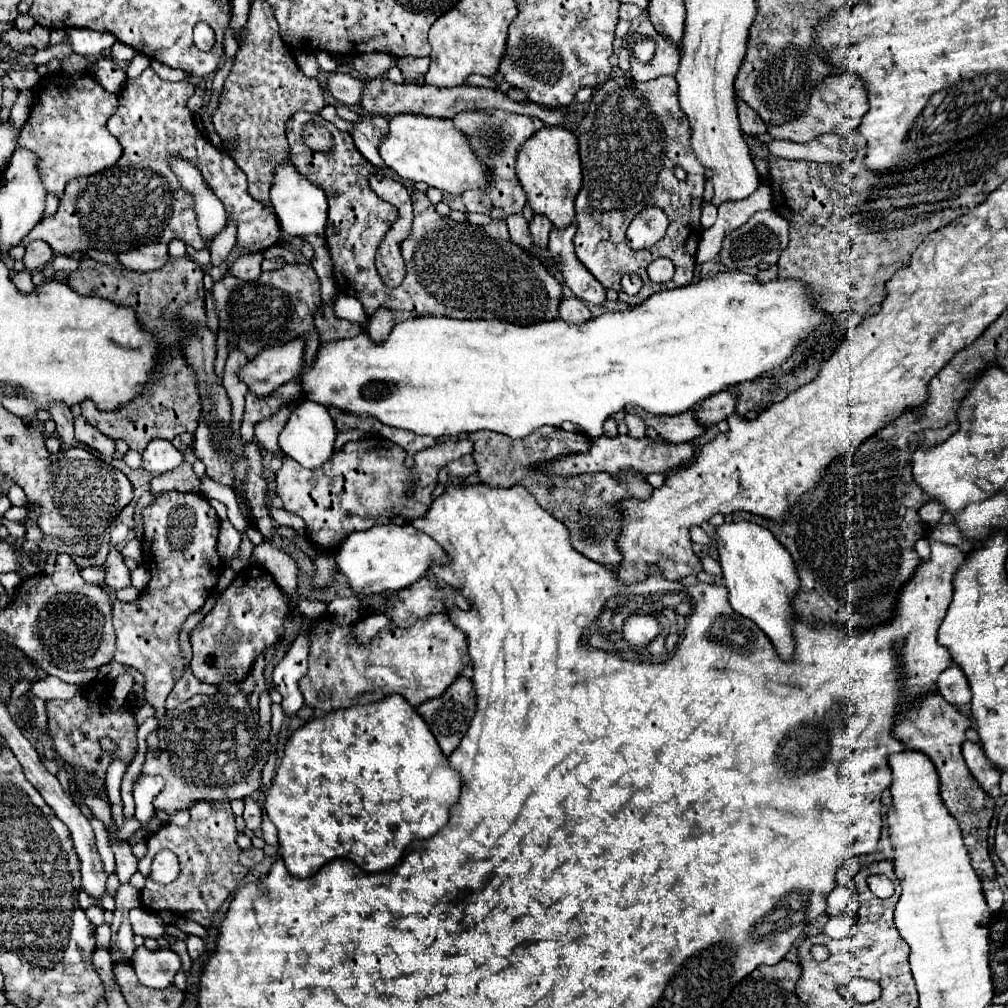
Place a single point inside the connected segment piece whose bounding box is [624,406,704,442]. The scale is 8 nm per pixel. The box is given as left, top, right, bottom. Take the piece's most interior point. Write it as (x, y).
(684, 428)

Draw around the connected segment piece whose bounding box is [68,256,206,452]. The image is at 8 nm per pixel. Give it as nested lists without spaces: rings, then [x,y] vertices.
[[[182,256],[182,258],[170,258],[168,264],[164,264],[164,268],[156,270],[156,272],[132,272],[126,270],[120,264],[102,264],[96,262],[92,258],[84,258],[78,266],[76,272],[68,274],[68,284],[84,296],[102,296],[112,300],[118,306],[132,306],[138,314],[140,324],[144,324],[146,330],[150,330],[152,334],[156,334],[158,342],[160,342],[160,356],[164,356],[164,360],[160,362],[158,370],[154,372],[154,382],[148,384],[142,392],[142,396],[138,396],[136,400],[128,402],[124,408],[116,410],[116,412],[96,412],[96,406],[86,400],[82,406],[82,416],[88,420],[88,424],[92,424],[98,432],[102,432],[104,436],[112,438],[112,440],[124,440],[130,450],[136,452],[144,452],[144,448],[148,446],[150,440],[154,438],[164,438],[164,440],[172,440],[174,436],[182,434],[182,432],[190,432],[194,434],[198,418],[200,418],[200,396],[198,396],[198,388],[196,388],[196,378],[194,372],[188,368],[186,358],[182,354],[182,340],[188,334],[188,330],[184,326],[188,324],[206,324],[206,310],[204,310],[204,284],[202,284],[202,268],[190,258],[190,256]]]

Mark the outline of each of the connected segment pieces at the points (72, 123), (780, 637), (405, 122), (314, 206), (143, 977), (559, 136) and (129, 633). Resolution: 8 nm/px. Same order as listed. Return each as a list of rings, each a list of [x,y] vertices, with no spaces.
[[[48,76],[48,78],[42,78],[40,86],[46,86],[46,88],[40,90],[42,94],[38,94],[38,98],[32,106],[30,118],[28,118],[26,126],[22,128],[20,146],[34,150],[40,156],[42,184],[48,192],[54,192],[60,198],[64,192],[64,184],[68,180],[78,178],[78,176],[90,176],[104,168],[110,168],[122,156],[120,142],[106,128],[108,118],[118,108],[118,96],[106,92],[96,82],[94,76]]]
[[[730,522],[722,524],[714,536],[720,554],[722,580],[730,592],[730,604],[734,612],[750,618],[770,638],[772,646],[784,662],[794,656],[794,634],[792,602],[798,594],[800,580],[792,562],[790,552],[768,532],[766,528],[752,522]]]
[[[398,114],[390,120],[388,136],[382,138],[380,156],[404,180],[426,182],[428,186],[450,194],[464,194],[470,188],[486,188],[490,182],[488,168],[476,158],[468,136],[464,136],[452,120],[422,114]]]
[[[284,162],[284,164],[276,166],[274,182],[270,186],[270,202],[276,210],[280,228],[286,234],[290,234],[290,236],[304,236],[304,234],[318,234],[320,236],[320,234],[324,234],[326,218],[328,218],[326,194],[318,184],[310,182],[304,174],[300,174],[292,162],[288,162],[288,164]]]
[[[140,946],[132,956],[132,966],[144,986],[168,988],[180,970],[180,958],[168,948],[148,950],[146,946]]]
[[[544,126],[534,132],[518,150],[516,172],[534,214],[544,214],[556,228],[566,228],[574,220],[574,200],[582,188],[582,166],[576,134],[562,126]]]
[[[162,492],[158,494],[152,504],[148,504],[142,510],[144,516],[144,538],[142,538],[142,552],[144,552],[144,566],[150,570],[152,580],[150,584],[140,592],[138,600],[122,602],[118,599],[113,604],[113,626],[116,628],[116,654],[114,660],[136,668],[144,676],[144,688],[146,688],[146,702],[156,708],[156,718],[164,716],[166,708],[164,702],[178,682],[178,678],[186,670],[186,660],[182,656],[182,648],[178,642],[178,636],[182,632],[182,624],[186,618],[194,612],[200,612],[206,598],[216,588],[216,580],[222,574],[222,558],[216,550],[216,538],[218,538],[218,526],[220,520],[216,516],[216,510],[206,502],[202,494],[194,492]]]

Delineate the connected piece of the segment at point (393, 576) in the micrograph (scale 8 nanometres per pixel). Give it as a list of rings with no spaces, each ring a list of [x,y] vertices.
[[[382,524],[366,532],[350,534],[336,552],[336,564],[352,584],[352,600],[358,600],[358,594],[368,596],[408,588],[430,570],[430,564],[448,564],[448,556],[430,536],[418,532],[412,524]]]

